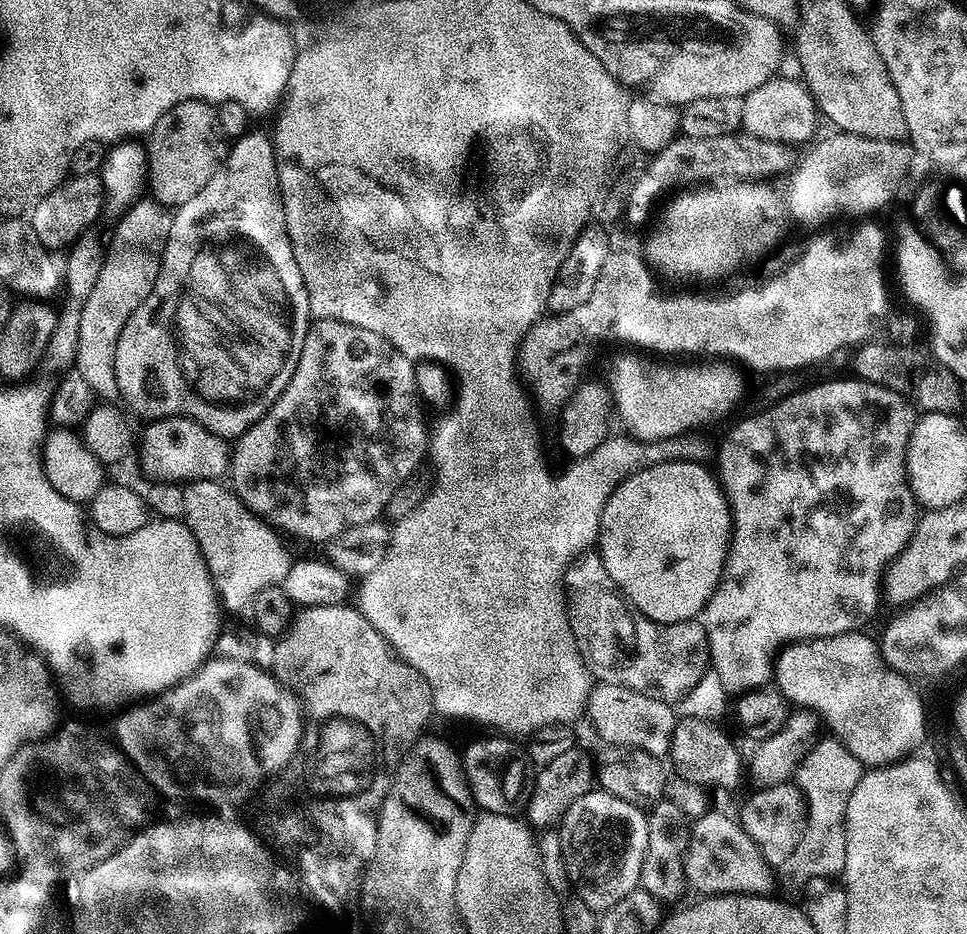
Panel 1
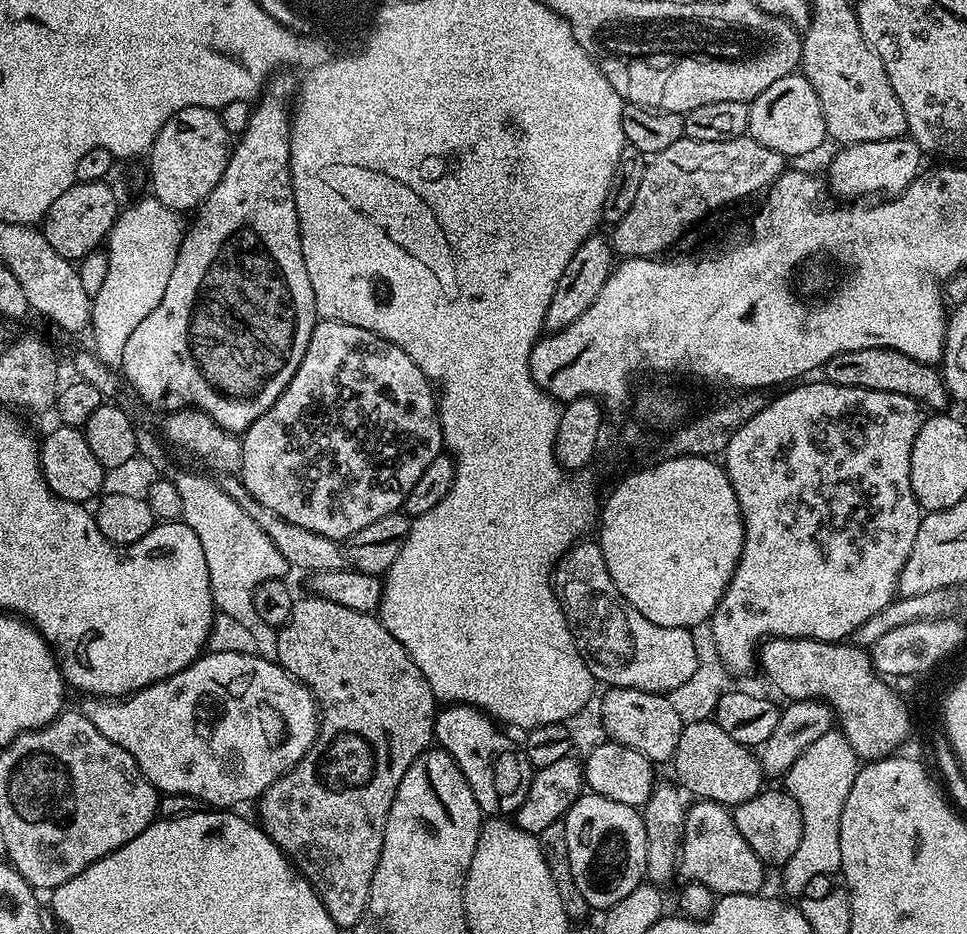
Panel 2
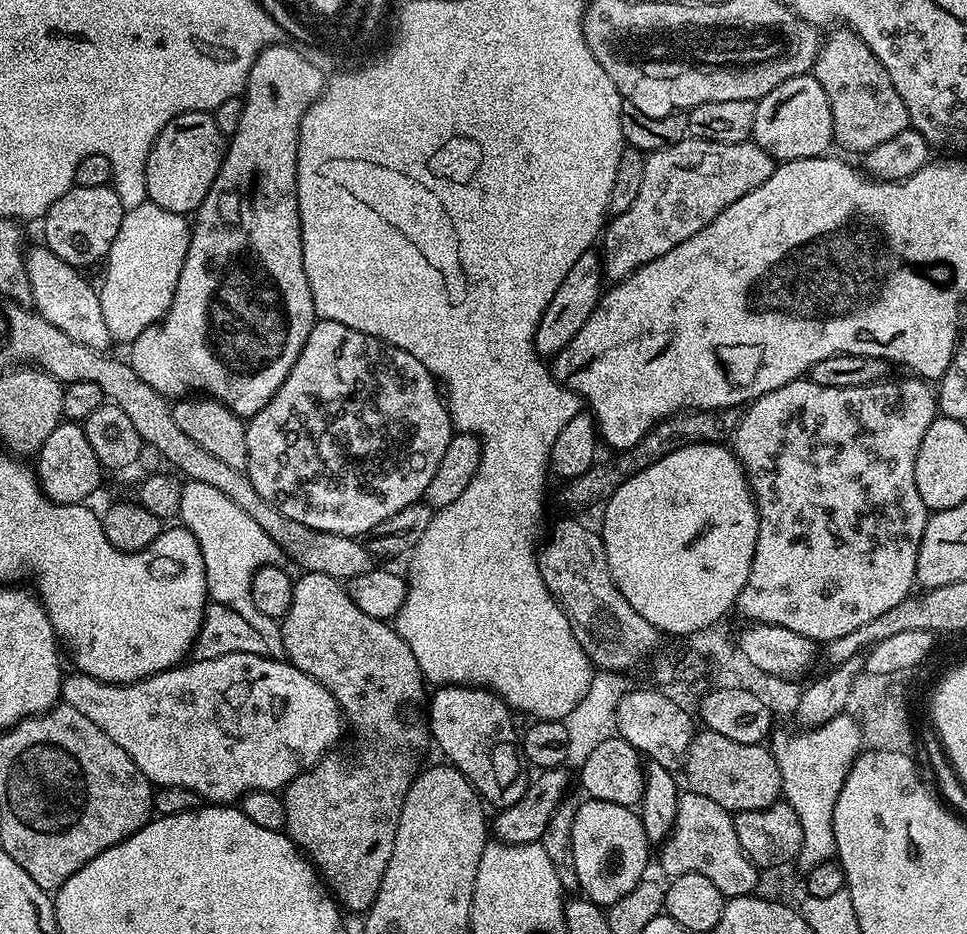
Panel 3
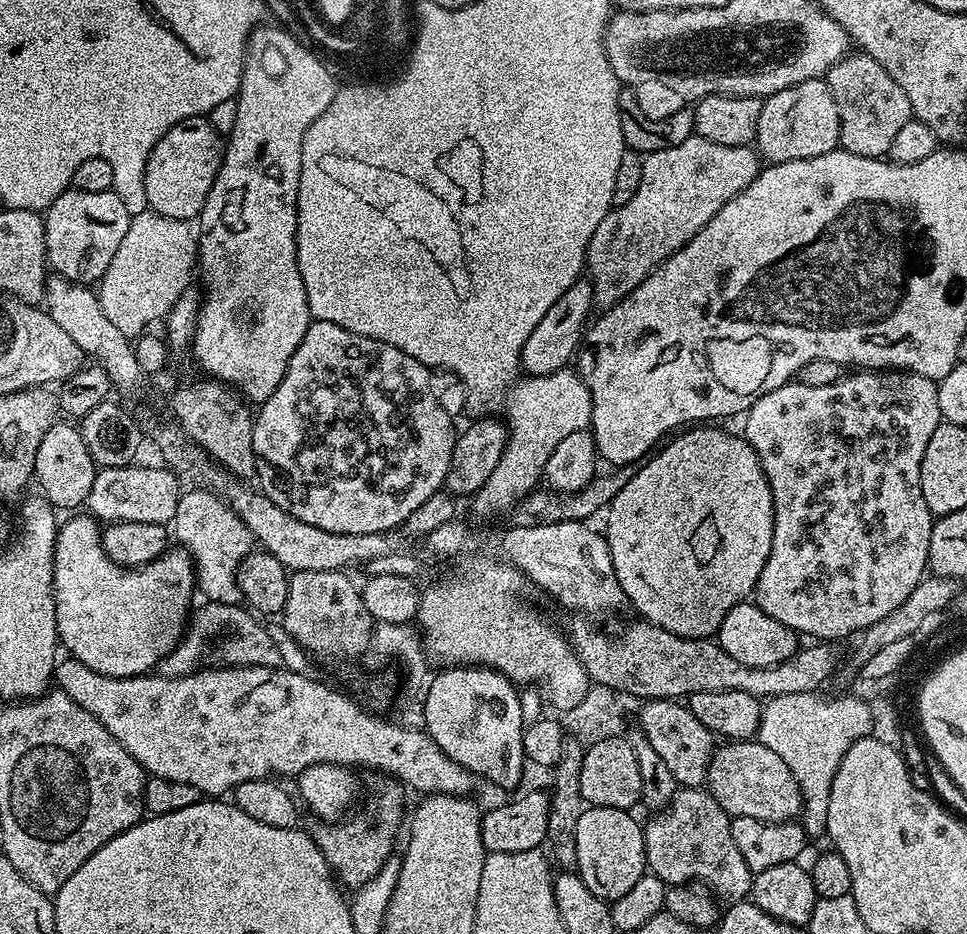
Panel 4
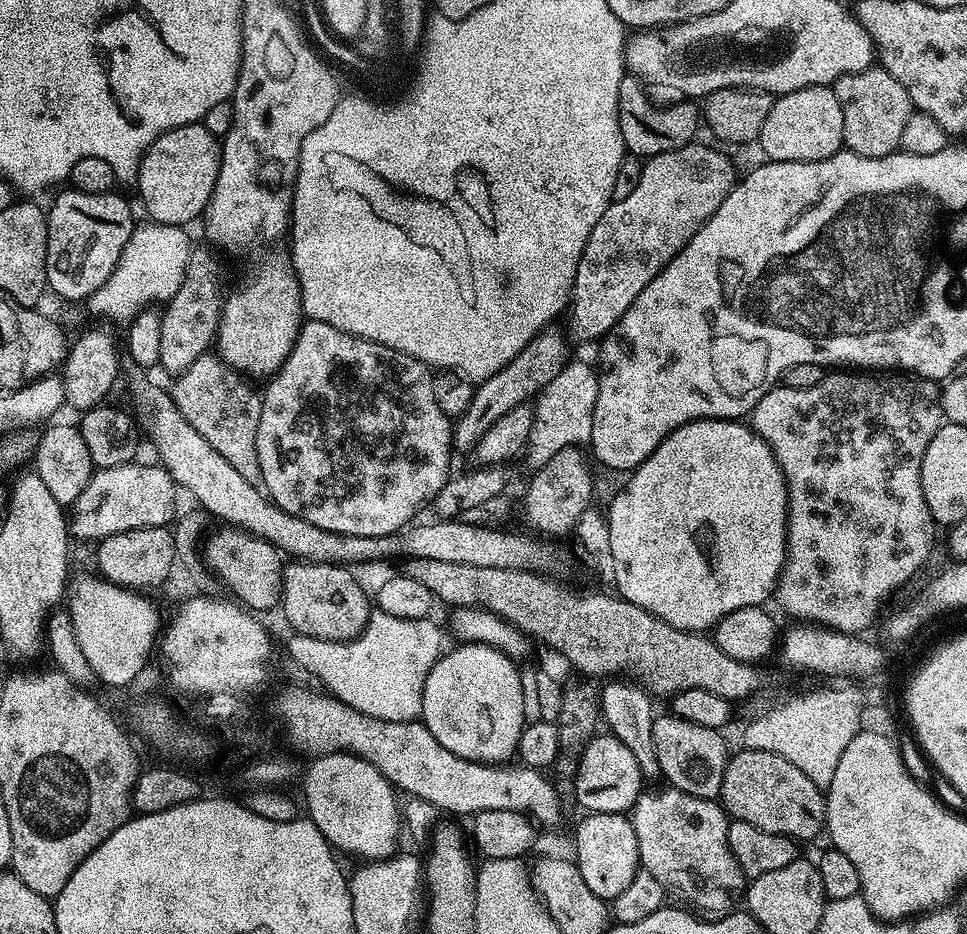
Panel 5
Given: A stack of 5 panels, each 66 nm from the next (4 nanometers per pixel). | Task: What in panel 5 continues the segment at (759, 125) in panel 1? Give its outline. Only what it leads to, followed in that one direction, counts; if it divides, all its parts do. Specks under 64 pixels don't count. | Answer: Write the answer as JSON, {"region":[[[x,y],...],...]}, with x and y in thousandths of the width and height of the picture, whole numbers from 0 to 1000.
{"region":[[[847,90],[804,102],[796,122],[792,122],[792,131],[788,131],[784,157],[794,171],[809,173],[849,171],[870,162],[873,158],[871,113],[867,113],[863,93]]]}

